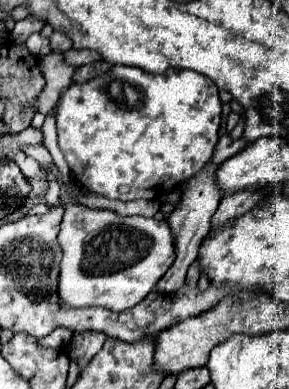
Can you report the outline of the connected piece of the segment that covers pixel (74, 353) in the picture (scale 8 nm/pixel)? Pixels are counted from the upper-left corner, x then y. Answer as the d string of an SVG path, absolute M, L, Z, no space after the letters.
M83 332L83 334L73 334L71 342L65 348L65 354L69 356L69 360L75 360L79 366L79 372L89 364L89 360L93 360L93 356L101 350L103 342L105 342L105 334L101 332Z

